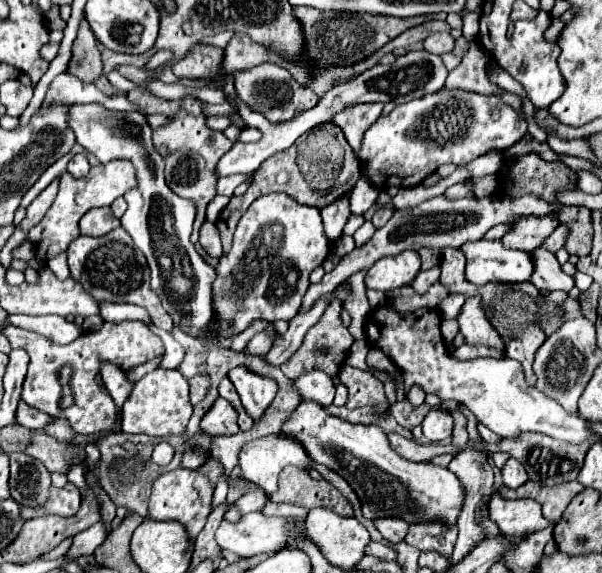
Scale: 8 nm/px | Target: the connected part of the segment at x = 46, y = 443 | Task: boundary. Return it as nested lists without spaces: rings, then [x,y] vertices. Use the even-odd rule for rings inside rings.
[[[32,431],[32,441],[26,445],[24,453],[34,459],[40,459],[48,471],[60,473],[66,473],[70,463],[80,463],[86,455],[84,449],[70,449],[42,431]]]

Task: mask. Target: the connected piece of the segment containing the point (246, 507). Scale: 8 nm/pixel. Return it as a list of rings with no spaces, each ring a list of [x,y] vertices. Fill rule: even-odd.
[[[260,489],[260,491],[254,491],[254,493],[247,493],[239,498],[234,505],[238,508],[242,515],[261,511],[264,503],[266,501],[265,492]]]

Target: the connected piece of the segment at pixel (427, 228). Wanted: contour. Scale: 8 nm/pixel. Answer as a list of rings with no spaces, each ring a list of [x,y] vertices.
[[[526,195],[520,199],[498,199],[498,197],[484,197],[484,199],[476,199],[476,197],[464,197],[464,199],[456,199],[456,201],[448,201],[446,197],[434,197],[428,199],[416,207],[410,209],[398,209],[394,211],[392,219],[380,227],[372,239],[368,243],[364,243],[362,247],[354,247],[354,251],[346,253],[338,265],[326,273],[322,277],[322,281],[318,285],[310,285],[310,289],[306,291],[306,297],[302,301],[300,311],[310,309],[310,305],[320,299],[322,295],[330,293],[334,287],[338,287],[340,283],[344,283],[350,275],[354,275],[356,271],[368,269],[370,265],[374,265],[374,261],[378,261],[380,257],[388,257],[388,255],[396,255],[402,253],[406,249],[422,249],[422,247],[460,247],[466,241],[478,241],[482,239],[482,235],[500,223],[506,221],[514,221],[522,215],[550,215],[554,211],[554,205]]]

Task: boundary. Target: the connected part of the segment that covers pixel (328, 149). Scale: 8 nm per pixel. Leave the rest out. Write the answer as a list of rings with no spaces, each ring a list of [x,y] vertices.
[[[326,123],[310,129],[310,133],[304,133],[290,149],[284,149],[282,153],[276,153],[274,157],[268,157],[266,163],[260,165],[260,169],[254,173],[254,181],[248,187],[248,191],[240,197],[232,197],[228,207],[220,213],[218,219],[218,231],[222,235],[222,247],[224,253],[230,251],[232,247],[232,235],[236,231],[238,219],[246,213],[246,209],[252,205],[254,199],[274,193],[274,191],[284,191],[292,195],[296,201],[306,203],[306,205],[316,205],[316,207],[326,207],[334,199],[338,199],[346,189],[352,191],[354,183],[360,177],[360,161],[354,157],[352,147],[348,145],[342,129],[338,129],[336,123]]]

